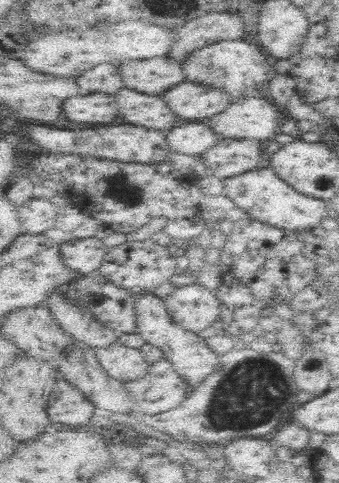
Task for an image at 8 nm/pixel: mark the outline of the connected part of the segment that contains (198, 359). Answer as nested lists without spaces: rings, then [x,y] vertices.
[[[162,292],[143,295],[135,299],[137,317],[137,333],[140,333],[147,343],[157,345],[164,352],[164,357],[172,363],[173,369],[181,375],[190,392],[195,392],[197,387],[220,367],[219,353],[211,349],[205,341],[204,334],[191,332],[189,328],[175,323],[161,300]]]

